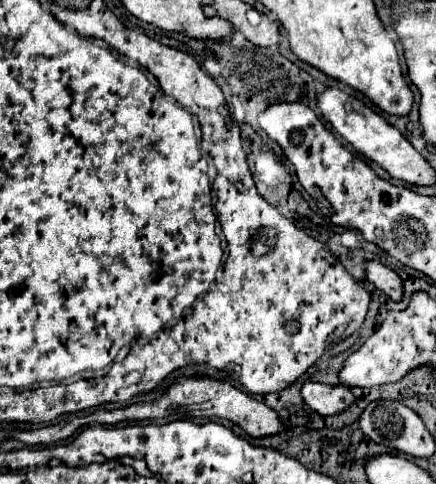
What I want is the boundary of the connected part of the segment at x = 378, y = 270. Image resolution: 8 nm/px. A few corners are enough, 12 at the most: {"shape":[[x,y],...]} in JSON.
{"shape":[[379,261],[367,263],[369,281],[393,301],[403,299],[403,281]]}

